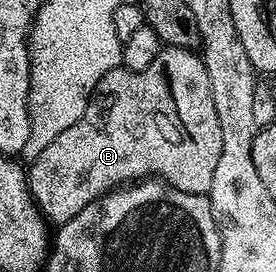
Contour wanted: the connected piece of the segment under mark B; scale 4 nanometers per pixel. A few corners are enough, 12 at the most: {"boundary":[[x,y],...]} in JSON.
{"boundary":[[161,47],[94,86],[27,169],[45,221],[159,178],[207,194],[192,152],[203,59]]}

